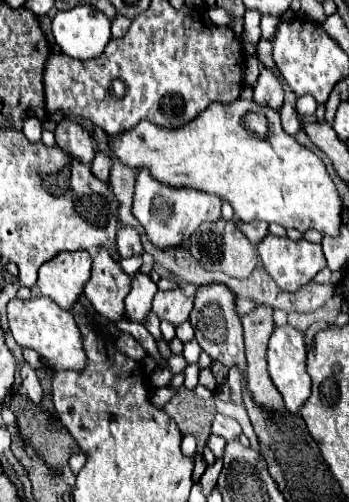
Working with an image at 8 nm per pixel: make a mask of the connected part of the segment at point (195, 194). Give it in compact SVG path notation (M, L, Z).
M140 171L136 177L132 215L140 221L150 243L158 249L180 247L184 241L188 241L188 237L196 231L196 227L220 219L220 207L222 201L216 199L216 195L212 197L200 191L176 191L172 187L164 187L156 183L148 175L148 171Z

